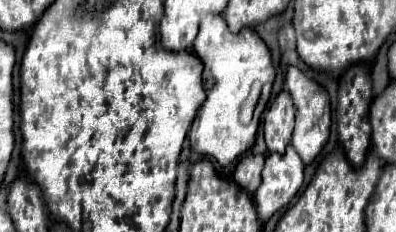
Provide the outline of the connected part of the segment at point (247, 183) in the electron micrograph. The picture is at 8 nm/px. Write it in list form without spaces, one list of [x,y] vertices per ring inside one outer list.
[[[246,155],[234,171],[234,183],[254,195],[254,191],[262,183],[262,167],[264,167],[264,157],[262,155]]]

